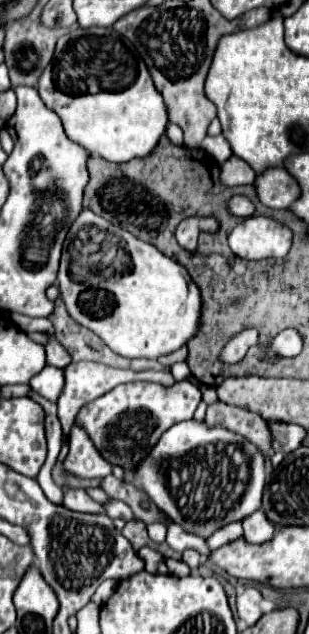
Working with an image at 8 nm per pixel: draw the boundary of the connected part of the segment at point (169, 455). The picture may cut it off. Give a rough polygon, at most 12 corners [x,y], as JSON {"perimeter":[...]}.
{"perimeter":[[181,421],[125,479],[201,539],[261,507],[265,455]]}

